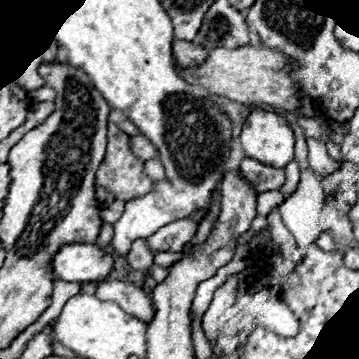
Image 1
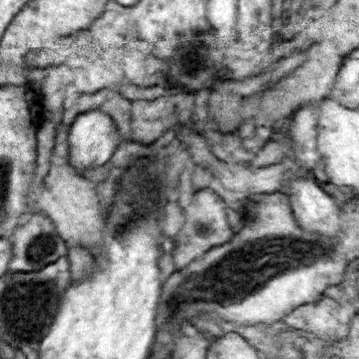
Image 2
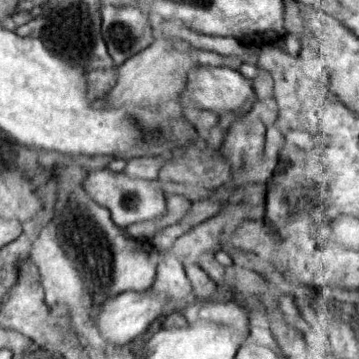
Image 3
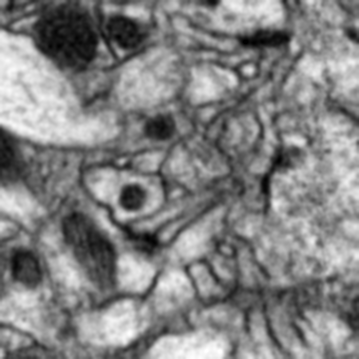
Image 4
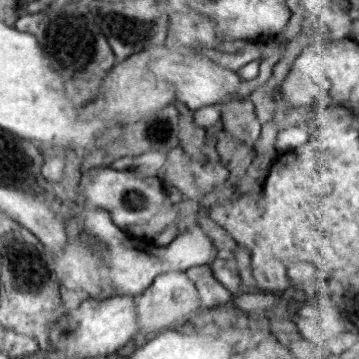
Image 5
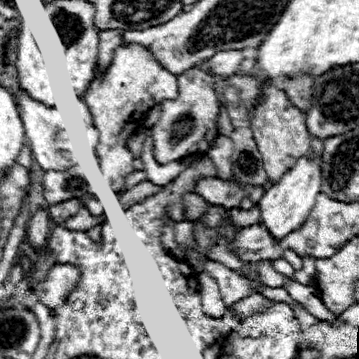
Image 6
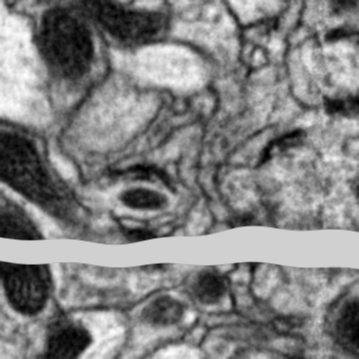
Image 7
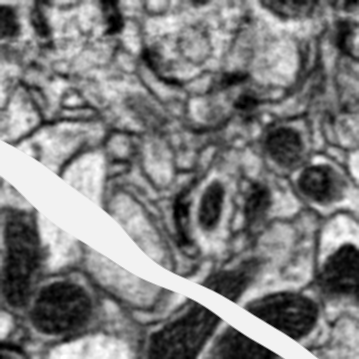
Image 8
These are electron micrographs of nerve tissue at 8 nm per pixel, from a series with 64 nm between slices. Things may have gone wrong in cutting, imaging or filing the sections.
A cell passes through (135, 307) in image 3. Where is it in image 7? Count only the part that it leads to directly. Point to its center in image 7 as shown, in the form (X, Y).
(75, 345)

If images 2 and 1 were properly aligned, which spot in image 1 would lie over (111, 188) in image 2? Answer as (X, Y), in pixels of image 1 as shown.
(217, 120)

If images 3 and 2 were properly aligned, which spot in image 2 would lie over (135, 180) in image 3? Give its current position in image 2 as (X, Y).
(181, 223)

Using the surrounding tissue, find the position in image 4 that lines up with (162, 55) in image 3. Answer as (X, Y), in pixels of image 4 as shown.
(166, 52)

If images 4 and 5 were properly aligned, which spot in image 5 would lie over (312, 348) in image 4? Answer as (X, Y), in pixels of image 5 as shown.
(310, 343)

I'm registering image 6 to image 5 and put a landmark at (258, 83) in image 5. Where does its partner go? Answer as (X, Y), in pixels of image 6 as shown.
(270, 270)

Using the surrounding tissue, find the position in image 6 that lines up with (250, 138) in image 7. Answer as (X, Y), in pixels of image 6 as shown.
(203, 250)

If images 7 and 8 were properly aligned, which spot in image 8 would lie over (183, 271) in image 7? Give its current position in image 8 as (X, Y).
(266, 170)

